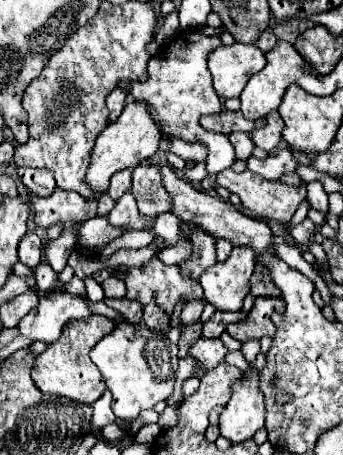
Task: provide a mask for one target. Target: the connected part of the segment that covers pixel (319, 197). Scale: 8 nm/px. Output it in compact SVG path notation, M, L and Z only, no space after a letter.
M311 182L309 184L309 202L311 202L311 208L319 210L319 212L327 212L327 192L323 190L321 182Z

